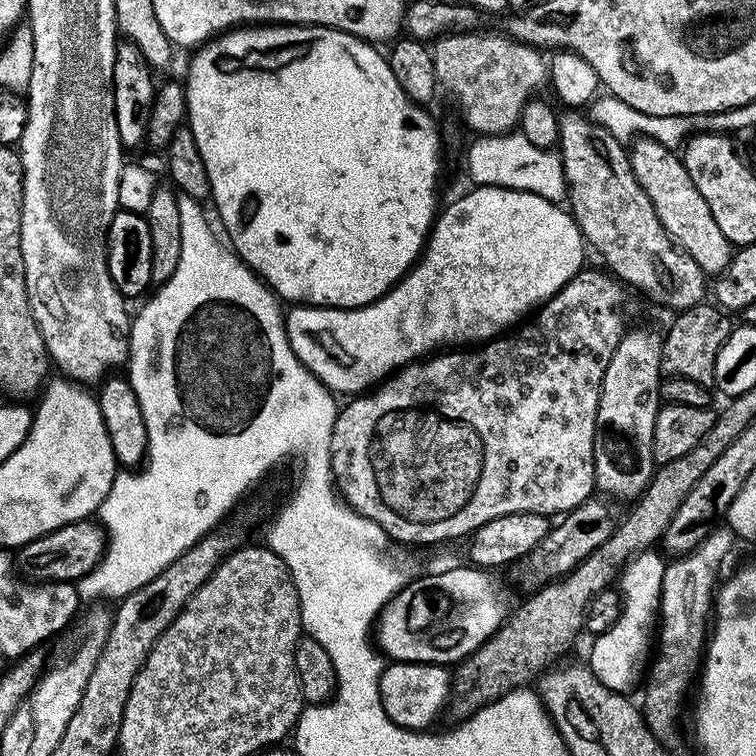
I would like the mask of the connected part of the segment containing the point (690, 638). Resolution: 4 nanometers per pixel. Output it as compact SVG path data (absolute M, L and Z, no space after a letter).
M727 526L713 527L702 539L692 545L687 552L669 559L662 574L662 594L660 595L660 615L658 617L658 643L654 648L654 659L648 670L648 686L642 703L642 715L648 728L657 739L664 740L674 728L674 718L678 714L682 694L686 690L686 680L695 673L701 663L706 647L706 629L710 624L710 613L714 608L714 593L718 587L716 567L728 556L732 548L734 533Z

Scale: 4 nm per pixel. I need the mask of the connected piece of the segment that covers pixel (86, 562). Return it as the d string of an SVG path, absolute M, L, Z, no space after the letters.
M91 519L79 520L24 545L17 551L16 564L23 575L40 582L78 582L100 562L106 545L107 537L99 523Z

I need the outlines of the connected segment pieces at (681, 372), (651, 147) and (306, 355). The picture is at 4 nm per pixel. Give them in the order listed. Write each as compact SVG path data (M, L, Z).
M701 302L693 308L686 308L675 313L676 321L665 331L660 345L660 371L669 376L690 378L705 386L713 383L714 362L718 350L731 334L734 324L729 313L712 302Z
M637 137L631 143L628 153L632 173L640 188L651 199L664 231L694 258L694 262L698 263L707 277L712 278L724 272L734 255L733 247L719 229L705 198L690 181L683 159L673 149L648 137Z
M476 186L473 192L458 197L445 212L443 209L435 217L419 260L413 264L411 270L393 288L390 288L384 296L376 299L373 304L363 304L361 308L326 308L318 304L297 303L295 306L289 307L292 309L287 309L284 317L284 329L290 338L290 346L294 350L294 354L300 359L302 366L306 366L306 370L313 372L328 387L329 392L333 394L341 394L340 392L363 394L373 386L379 385L381 381L393 375L404 365L419 361L445 346L472 346L477 342L487 342L507 333L513 325L523 321L533 309L552 297L561 286L568 284L576 273L583 269L586 241L571 213L567 209L562 210L560 207L562 206L555 201L542 198L533 192L522 192L518 188Z

